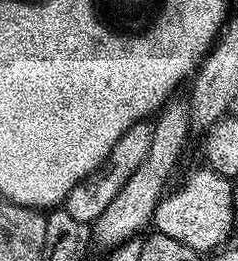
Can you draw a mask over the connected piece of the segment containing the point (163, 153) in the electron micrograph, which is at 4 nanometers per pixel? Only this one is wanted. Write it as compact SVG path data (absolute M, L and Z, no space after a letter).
M168 101L159 108L153 119L153 141L149 144L145 161L141 161L141 166L134 171L133 177L121 185L121 193L113 197L113 202L106 207L105 213L101 213L101 217L97 217L93 224L93 231L101 242L111 243L110 245L126 243L128 239L136 238L140 234L138 231L146 232L152 226L157 205L169 187L167 178L179 157L187 131L190 132L192 128L186 102L175 102Z

